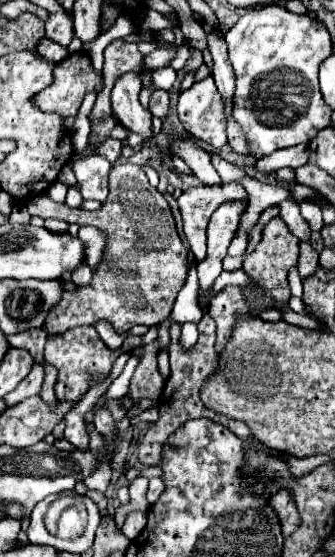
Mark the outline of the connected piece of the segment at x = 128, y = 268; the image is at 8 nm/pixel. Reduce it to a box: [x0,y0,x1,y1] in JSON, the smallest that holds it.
[26,162,188,332]

